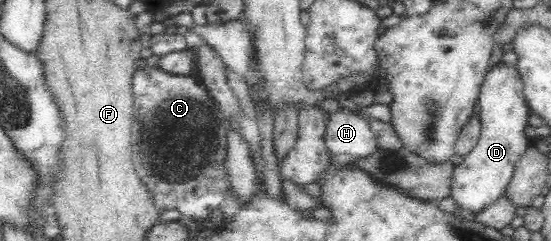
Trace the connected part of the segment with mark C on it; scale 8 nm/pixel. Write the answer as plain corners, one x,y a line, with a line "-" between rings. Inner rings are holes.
145,65
135,72
132,83
134,118
131,142
138,176
163,210
177,208
184,215
204,221
210,210
223,205
228,194
222,161
226,147
224,111
193,75
176,75
165,72
159,66

